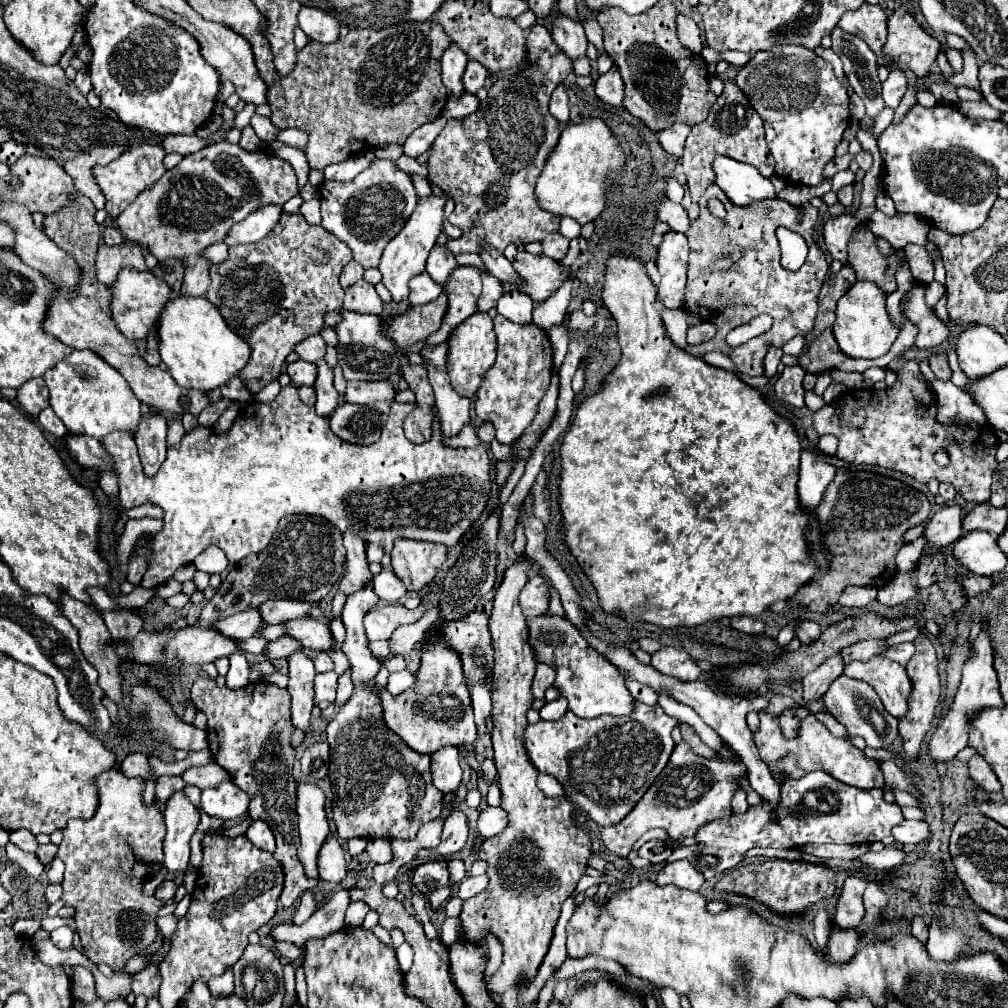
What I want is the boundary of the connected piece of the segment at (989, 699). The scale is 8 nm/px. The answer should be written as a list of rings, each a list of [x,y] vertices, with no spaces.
[[[982,622],[980,634],[974,640],[970,640],[970,652],[968,652],[968,658],[966,658],[964,668],[962,668],[962,682],[958,686],[954,706],[950,708],[946,718],[938,724],[938,728],[934,730],[934,734],[928,742],[928,754],[934,762],[948,762],[966,746],[968,730],[972,728],[972,724],[970,724],[972,714],[978,708],[984,708],[984,706],[1004,706],[1004,702],[1000,698],[1000,692],[998,692],[996,670],[992,666],[992,644],[990,644],[986,622]]]

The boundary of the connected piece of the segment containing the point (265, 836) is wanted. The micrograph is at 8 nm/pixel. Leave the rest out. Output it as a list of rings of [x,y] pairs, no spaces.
[[[260,820],[252,822],[252,824],[248,826],[248,830],[246,830],[246,838],[248,838],[254,846],[258,846],[260,850],[272,852],[272,850],[276,848],[276,842],[274,842],[272,832],[268,830],[268,824],[266,824],[266,822],[260,822]]]

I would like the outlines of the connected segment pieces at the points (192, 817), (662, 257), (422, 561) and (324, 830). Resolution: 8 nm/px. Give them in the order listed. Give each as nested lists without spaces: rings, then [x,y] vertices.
[[[176,792],[164,810],[166,836],[164,836],[164,858],[162,864],[172,876],[184,876],[188,870],[190,856],[190,836],[196,832],[200,814],[188,802],[184,792]]]
[[[666,232],[662,238],[662,244],[658,246],[656,266],[660,272],[658,304],[668,310],[684,308],[686,256],[688,256],[686,236],[676,232]]]
[[[398,538],[392,548],[392,570],[414,592],[420,592],[432,582],[444,560],[446,548],[442,544]]]
[[[298,782],[296,786],[296,814],[298,814],[298,830],[300,830],[298,858],[304,864],[308,878],[318,878],[316,852],[320,850],[324,838],[330,834],[324,802],[326,796],[316,784]]]

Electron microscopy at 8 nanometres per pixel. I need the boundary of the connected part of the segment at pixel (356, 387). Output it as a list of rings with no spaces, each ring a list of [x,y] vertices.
[[[348,382],[344,392],[344,402],[352,404],[368,404],[376,400],[384,400],[388,404],[394,402],[394,388],[390,382]]]

